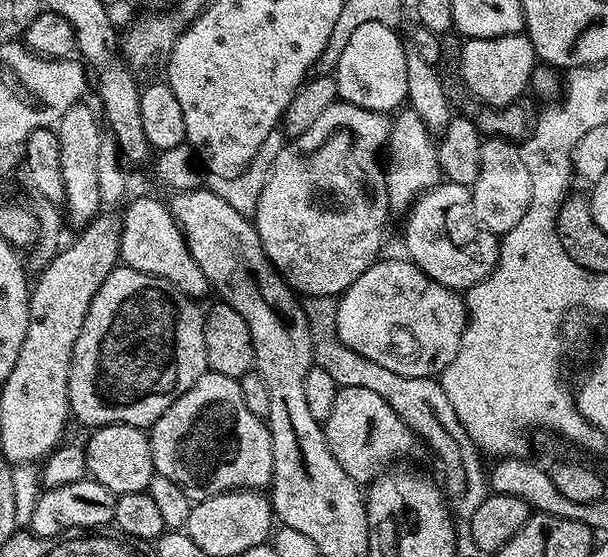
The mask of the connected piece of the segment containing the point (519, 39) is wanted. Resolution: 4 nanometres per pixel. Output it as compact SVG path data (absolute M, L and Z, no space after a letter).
M521 32L518 34L507 34L497 38L470 38L463 43L464 47L460 50L460 70L459 77L465 86L476 95L480 101L490 104L491 106L509 106L525 97L532 81L532 73L536 71L538 59L536 49L528 39L527 34Z

